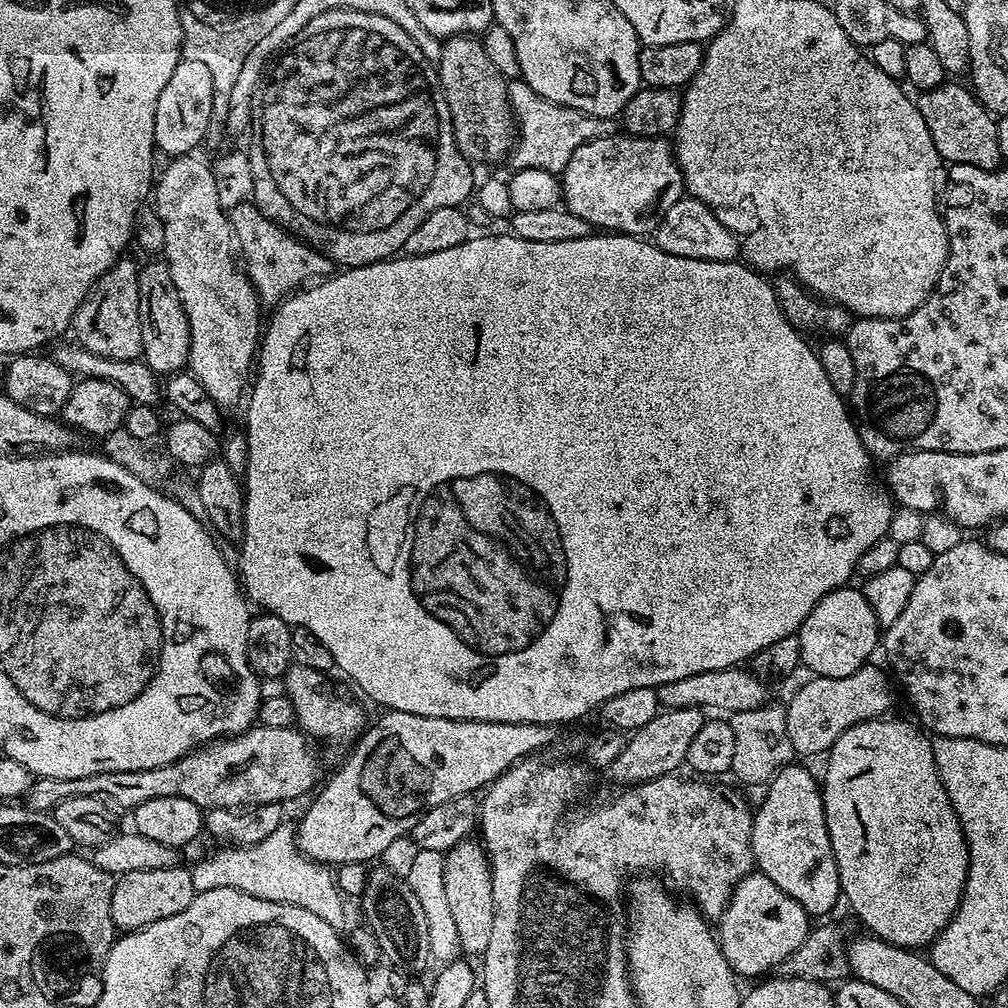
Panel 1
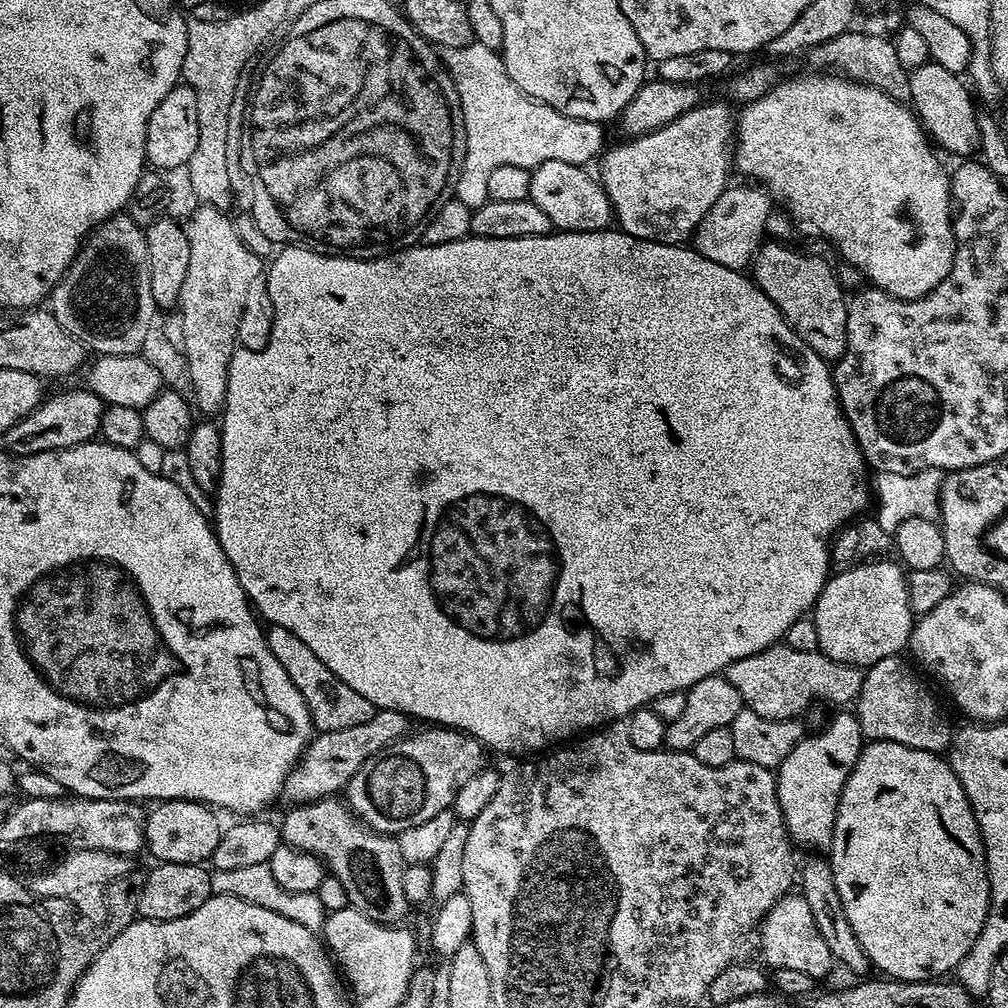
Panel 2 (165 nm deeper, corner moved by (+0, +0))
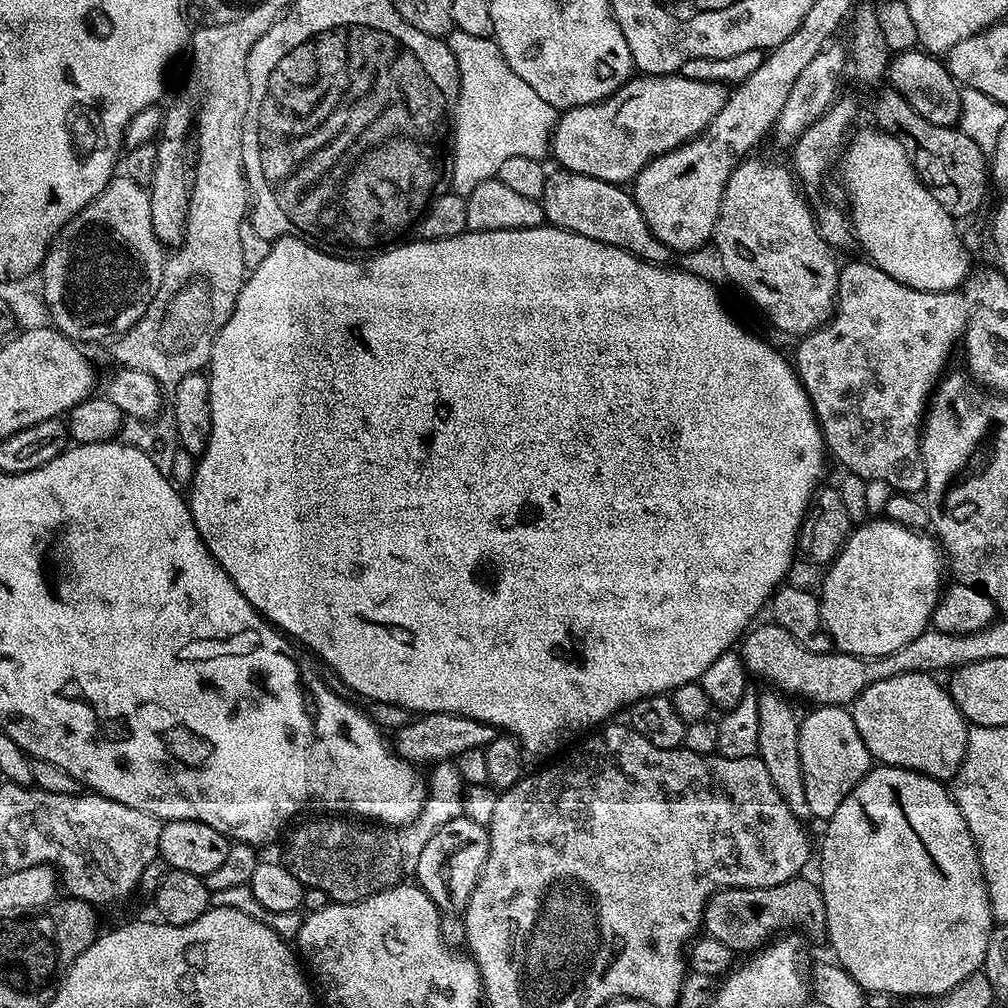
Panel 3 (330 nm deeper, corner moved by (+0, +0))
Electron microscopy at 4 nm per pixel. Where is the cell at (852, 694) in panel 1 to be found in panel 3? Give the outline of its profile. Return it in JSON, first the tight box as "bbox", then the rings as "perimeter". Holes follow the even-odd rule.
{"bbox":[850,672,970,782],"perimeter":[[[907,672],[906,674],[894,674],[894,678],[882,678],[882,682],[874,682],[874,686],[866,686],[866,690],[862,690],[862,694],[858,694],[858,698],[852,701],[850,705],[850,711],[854,718],[854,726],[858,726],[858,734],[862,734],[862,742],[866,742],[866,750],[872,756],[873,761],[890,768],[905,768],[906,770],[921,772],[941,782],[951,782],[955,780],[958,770],[964,761],[970,725],[958,710],[958,706],[948,692],[947,687],[943,683],[940,685],[936,680],[939,679],[927,672]]]}

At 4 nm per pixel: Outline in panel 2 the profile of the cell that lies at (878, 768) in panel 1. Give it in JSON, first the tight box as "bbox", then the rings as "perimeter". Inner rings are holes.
{"bbox":[830,740,990,980],"perimeter":[[[885,740],[865,743],[854,766],[848,769],[848,777],[840,795],[832,835],[830,863],[834,874],[834,886],[838,890],[838,898],[842,902],[849,930],[854,934],[861,952],[868,957],[869,965],[880,971],[877,973],[893,980],[930,980],[943,977],[943,972],[951,973],[974,946],[988,917],[990,890],[988,869],[984,866],[984,844],[980,841],[980,827],[976,825],[972,807],[954,774],[952,765],[943,755],[926,750],[914,750],[910,746]]]}

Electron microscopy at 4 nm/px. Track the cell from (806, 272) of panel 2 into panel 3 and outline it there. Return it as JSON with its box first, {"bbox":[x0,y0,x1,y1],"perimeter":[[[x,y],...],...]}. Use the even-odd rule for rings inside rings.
{"bbox":[714,158,840,338],"perimeter":[[[745,158],[737,164],[726,182],[726,190],[722,190],[722,206],[718,214],[716,235],[714,237],[716,252],[720,255],[720,264],[724,267],[725,274],[764,311],[765,318],[768,319],[778,331],[785,332],[786,335],[793,336],[793,338],[809,336],[814,330],[821,328],[823,324],[829,323],[834,315],[834,309],[836,307],[836,287],[838,286],[838,278],[840,277],[840,268],[835,260],[837,257],[834,255],[834,249],[830,246],[826,246],[826,242],[822,242],[822,234],[818,234],[818,226],[816,225],[814,214],[808,205],[808,199],[805,198],[791,167],[784,165],[783,168],[782,165],[775,164],[772,160],[752,159],[756,158]]]}

